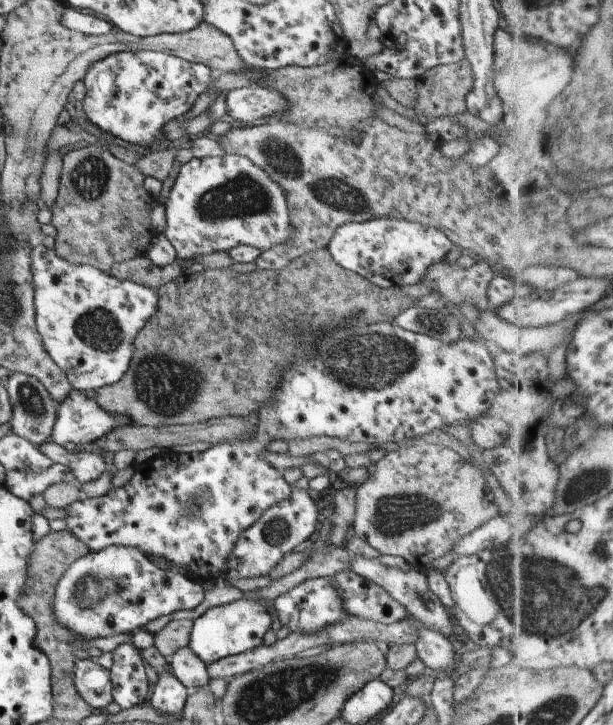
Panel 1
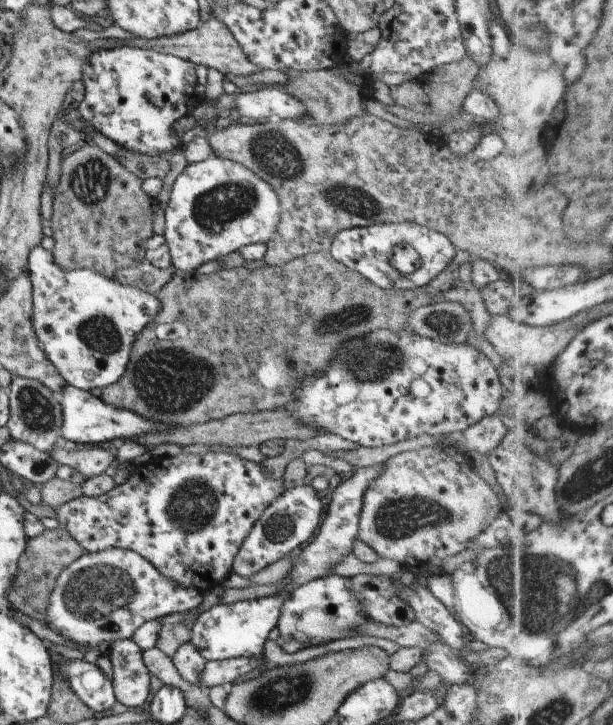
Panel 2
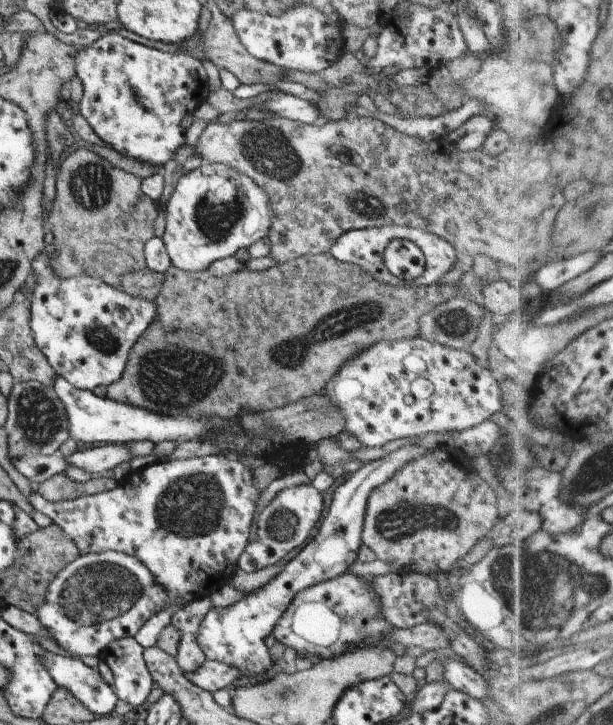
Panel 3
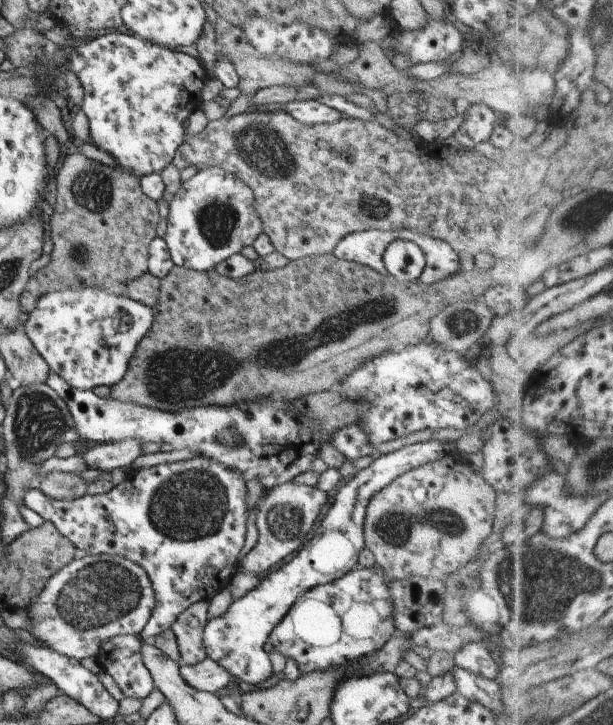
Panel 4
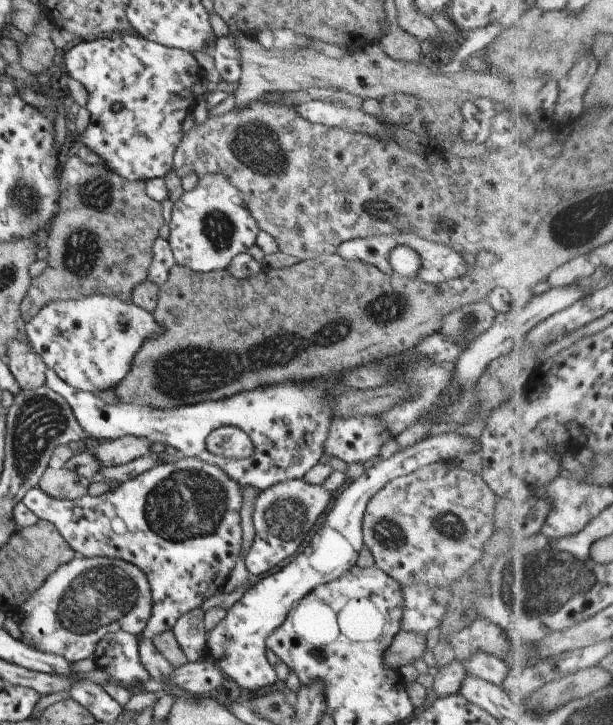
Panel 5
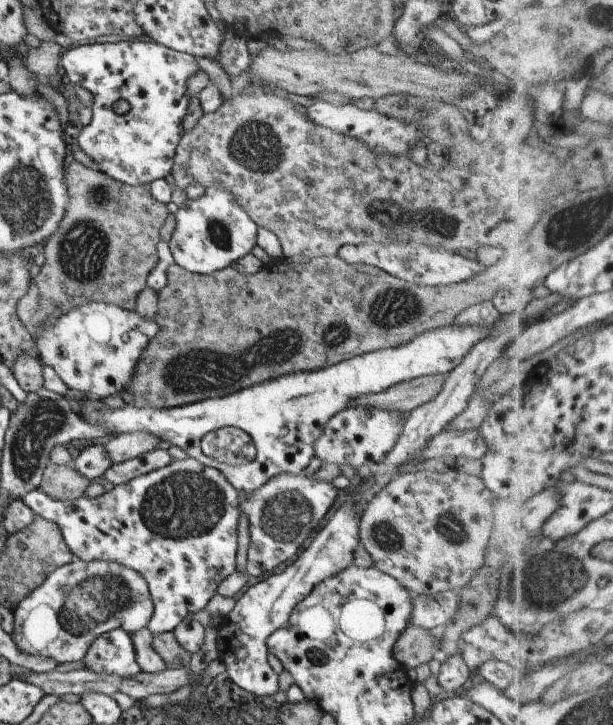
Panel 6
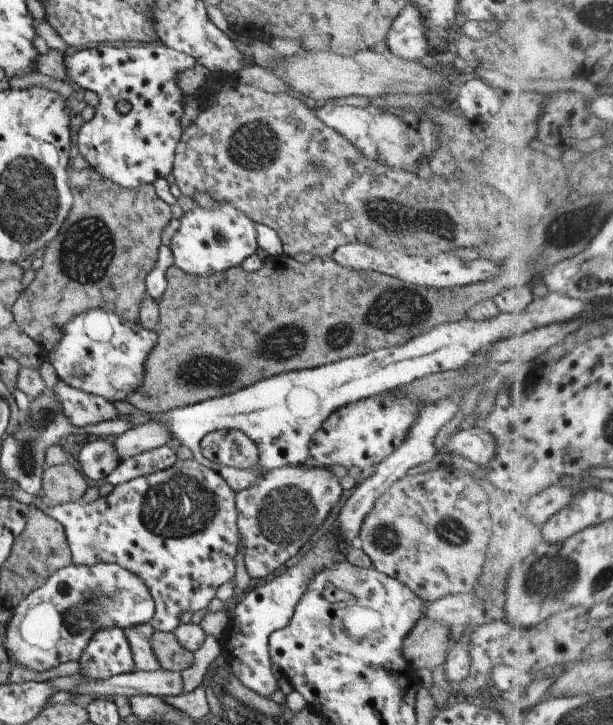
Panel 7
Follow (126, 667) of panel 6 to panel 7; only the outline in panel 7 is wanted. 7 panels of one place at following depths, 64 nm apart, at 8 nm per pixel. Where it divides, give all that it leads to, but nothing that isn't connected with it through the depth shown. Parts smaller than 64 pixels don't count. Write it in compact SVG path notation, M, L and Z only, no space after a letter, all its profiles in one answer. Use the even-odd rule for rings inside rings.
M117 627L97 630L89 638L89 642L87 642L87 646L81 652L77 662L79 664L77 674L81 674L85 680L107 680L111 676L132 673L136 670L125 635L122 629Z

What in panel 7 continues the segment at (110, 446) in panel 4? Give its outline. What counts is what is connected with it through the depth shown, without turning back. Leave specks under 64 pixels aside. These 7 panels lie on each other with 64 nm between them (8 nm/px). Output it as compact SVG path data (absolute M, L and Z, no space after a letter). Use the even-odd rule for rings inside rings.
M143 422L114 439L113 448L117 450L117 456L122 461L165 444L171 439L171 434L161 422Z

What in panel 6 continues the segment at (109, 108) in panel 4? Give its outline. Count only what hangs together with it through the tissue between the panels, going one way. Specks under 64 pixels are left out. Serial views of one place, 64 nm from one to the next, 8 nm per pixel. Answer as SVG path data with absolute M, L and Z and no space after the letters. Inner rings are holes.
M145 37L70 46L60 56L59 65L63 67L70 82L85 88L93 96L90 107L92 117L77 136L79 150L93 160L93 167L105 176L129 186L143 185L167 176L183 132L181 118L185 116L190 99L185 91L185 82L199 70L197 59L186 52L167 48ZM121 100L127 104L128 109L118 114L115 103Z

